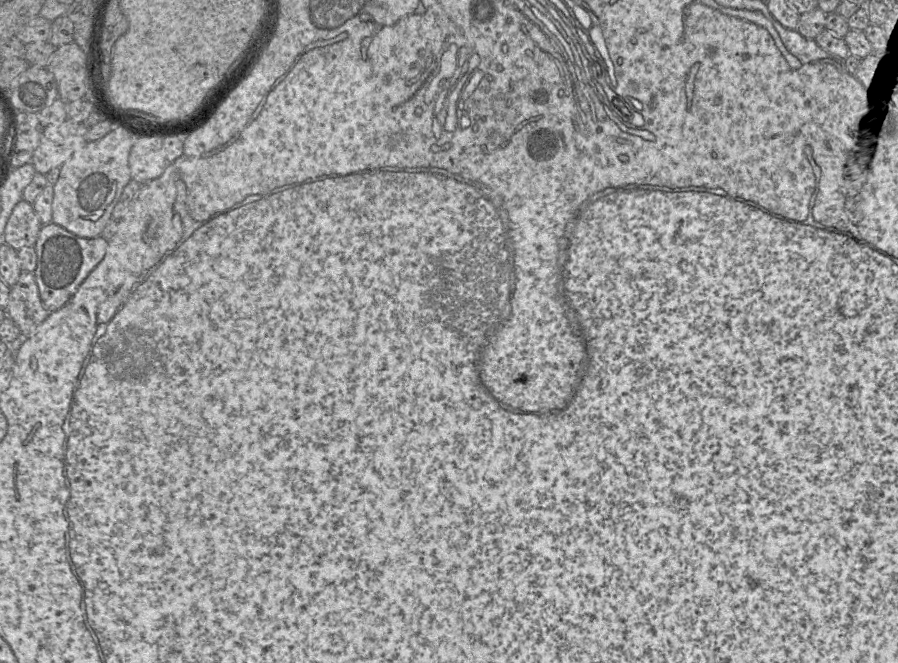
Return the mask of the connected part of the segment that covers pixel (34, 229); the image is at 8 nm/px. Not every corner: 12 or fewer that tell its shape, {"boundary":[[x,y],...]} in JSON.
{"boundary":[[22,199],[7,221],[4,242],[34,247],[42,226]]}

